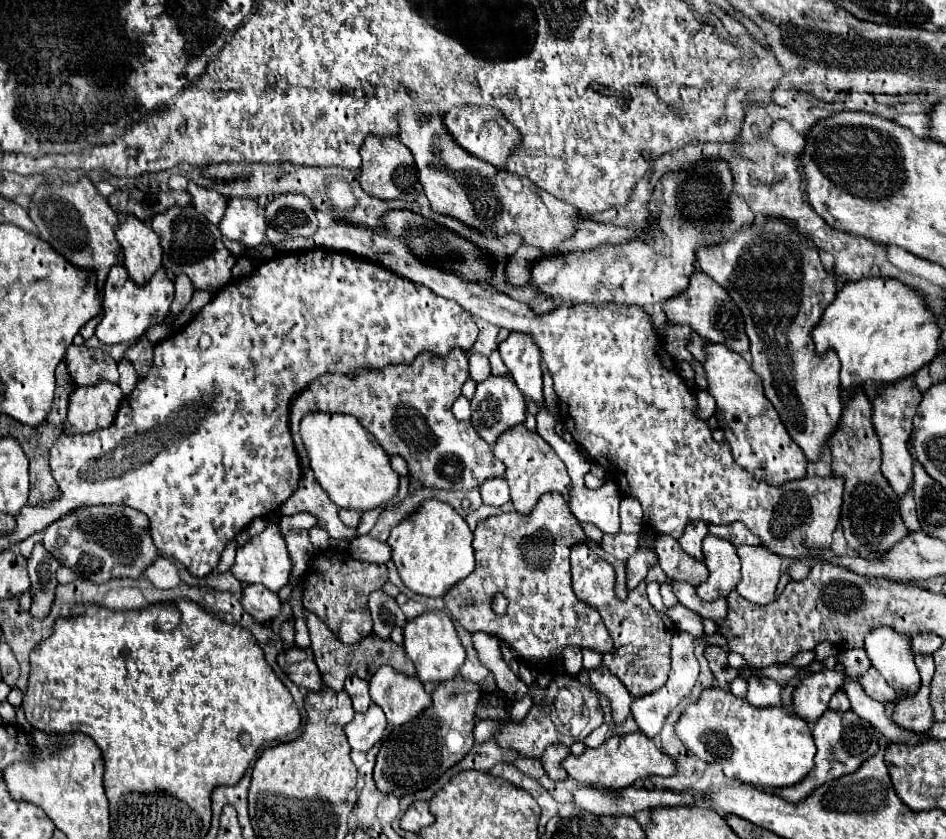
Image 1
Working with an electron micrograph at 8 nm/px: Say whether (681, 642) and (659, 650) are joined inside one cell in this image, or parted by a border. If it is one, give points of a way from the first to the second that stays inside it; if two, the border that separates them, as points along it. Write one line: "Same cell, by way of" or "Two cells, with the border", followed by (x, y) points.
Two cells, with the border (633, 698), (656, 691), (668, 680), (671, 669), (671, 640), (677, 630)

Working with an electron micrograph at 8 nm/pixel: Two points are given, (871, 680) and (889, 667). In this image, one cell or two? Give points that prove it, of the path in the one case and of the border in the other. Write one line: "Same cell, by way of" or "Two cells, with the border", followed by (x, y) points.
Two cells, with the border (871, 666), (874, 666), (882, 674), (882, 677), (886, 679), (888, 685), (891, 685), (892, 687), (901, 690), (903, 695)

